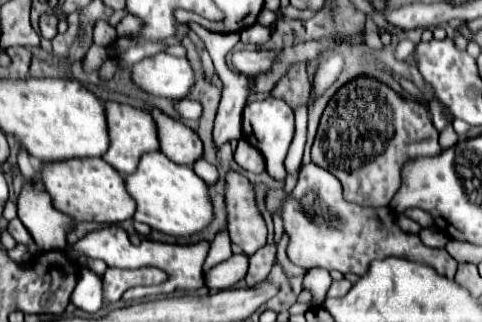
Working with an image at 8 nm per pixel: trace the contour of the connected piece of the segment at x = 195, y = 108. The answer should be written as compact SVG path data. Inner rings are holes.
M180 100L176 104L176 108L178 108L182 118L192 118L192 120L196 120L200 116L200 112L202 112L200 102L196 102L196 100Z

